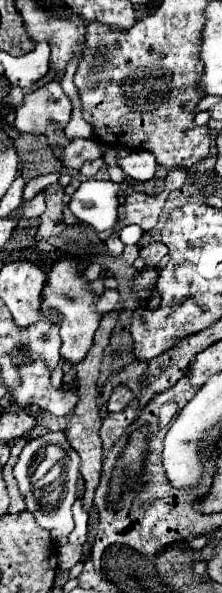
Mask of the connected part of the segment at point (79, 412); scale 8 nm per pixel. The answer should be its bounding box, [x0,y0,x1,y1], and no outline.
[65,311,117,513]

